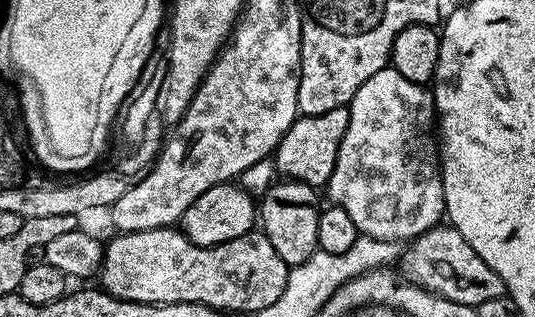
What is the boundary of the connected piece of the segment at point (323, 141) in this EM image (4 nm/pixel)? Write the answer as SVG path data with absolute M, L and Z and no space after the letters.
M347 107L326 110L326 114L297 115L296 121L292 123L290 130L286 130L274 153L277 173L289 180L308 184L311 188L323 189L330 174L334 174L334 162L338 162L338 146L342 146L342 138L349 122Z

